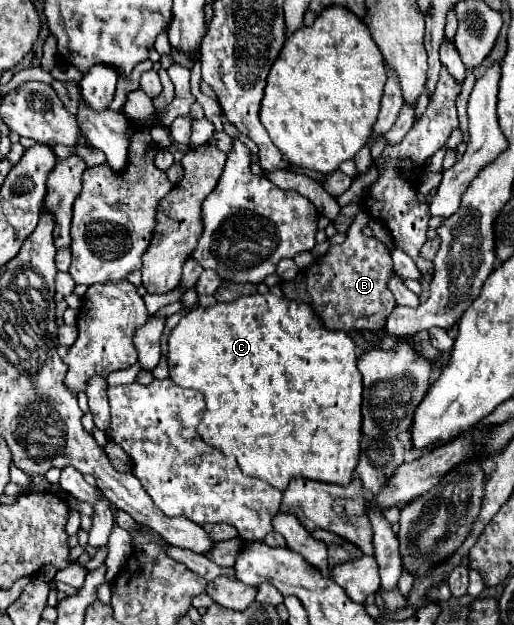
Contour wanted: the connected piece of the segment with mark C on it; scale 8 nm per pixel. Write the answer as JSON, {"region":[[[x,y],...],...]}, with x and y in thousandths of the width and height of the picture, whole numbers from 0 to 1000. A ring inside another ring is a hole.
{"region":[[[494,469],[494,472],[471,472],[459,482],[447,485],[420,485],[416,491],[385,491],[370,498],[362,507],[350,510],[342,526],[335,526],[327,539],[327,581],[331,581],[331,606],[342,616],[374,619],[397,629],[401,635],[401,658],[393,664],[393,674],[385,680],[389,696],[397,706],[405,706],[412,715],[432,722],[440,731],[455,731],[471,750],[475,760],[502,763],[518,770],[521,776],[553,786],[568,763],[595,763],[626,773],[654,773],[654,776],[681,776],[689,763],[693,741],[700,734],[700,699],[704,699],[704,630],[708,618],[704,600],[693,587],[693,552],[669,530],[638,530],[615,510],[615,501],[607,491],[584,482],[564,482],[556,475],[537,475],[533,469]]]}

